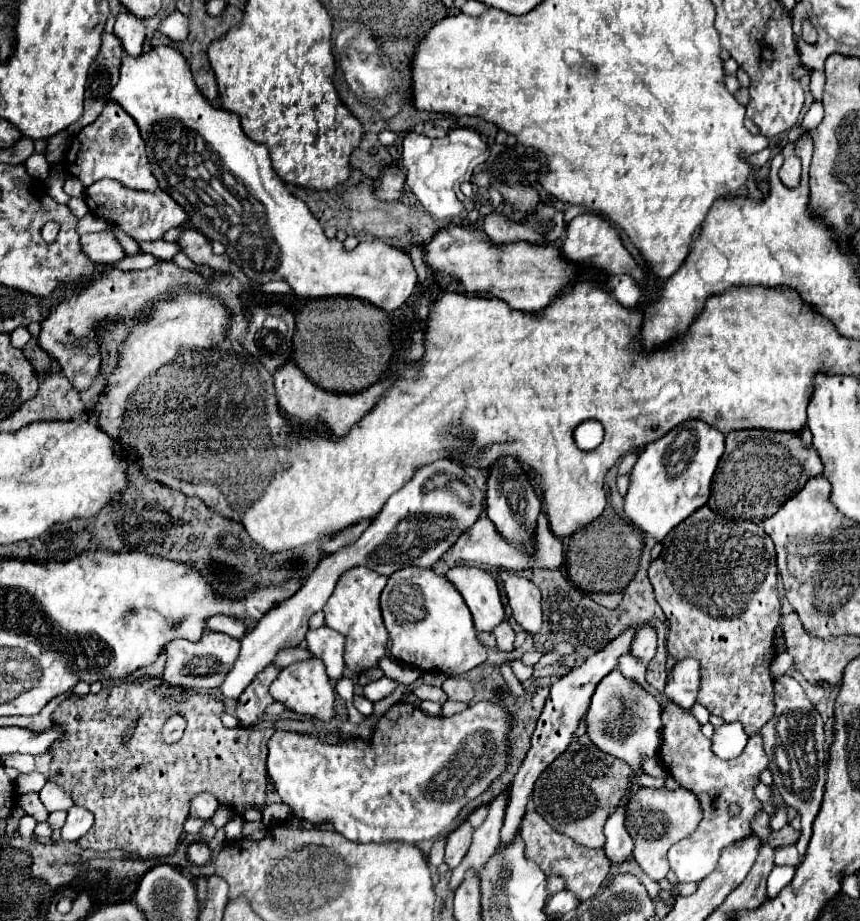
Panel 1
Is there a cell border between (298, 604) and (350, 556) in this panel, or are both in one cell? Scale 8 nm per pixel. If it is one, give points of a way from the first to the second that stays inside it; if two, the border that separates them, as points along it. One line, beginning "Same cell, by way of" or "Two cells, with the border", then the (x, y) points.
Same cell, by way of (307, 599)

